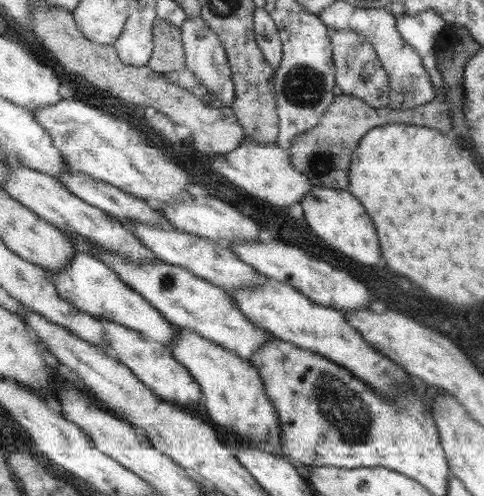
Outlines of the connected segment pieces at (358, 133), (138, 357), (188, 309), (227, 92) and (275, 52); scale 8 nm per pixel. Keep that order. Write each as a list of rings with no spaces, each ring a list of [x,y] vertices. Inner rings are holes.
[[[441,88],[436,93],[434,101],[423,106],[425,108],[423,114],[428,118],[417,118],[416,107],[407,110],[395,110],[388,106],[373,108],[359,98],[336,92],[327,110],[321,113],[317,124],[291,139],[288,150],[289,163],[294,170],[301,172],[314,187],[346,189],[351,154],[357,148],[359,139],[368,130],[381,125],[401,123],[435,129],[440,133],[447,132],[451,130],[451,114],[445,98],[445,91]]]
[[[97,318],[97,320],[104,324],[110,351],[120,362],[131,368],[135,375],[157,396],[174,404],[199,404],[199,399],[202,398],[202,388],[199,387],[198,381],[191,376],[189,369],[171,353],[167,346],[114,321],[103,321],[101,318]]]
[[[65,232],[72,238],[77,252],[89,253],[95,256],[99,261],[107,265],[111,265],[125,283],[131,285],[143,297],[151,301],[159,312],[175,325],[187,328],[205,338],[205,340],[214,341],[215,344],[222,345],[223,348],[231,350],[243,360],[249,361],[249,358],[261,348],[265,346],[269,340],[273,340],[274,336],[271,332],[259,325],[253,325],[248,318],[244,318],[244,314],[239,311],[239,307],[235,305],[233,297],[229,292],[219,285],[212,285],[210,281],[197,277],[194,273],[187,272],[187,269],[162,262],[161,260],[153,260],[151,264],[143,264],[137,266],[131,260],[125,260],[123,256],[117,256],[113,252],[100,250],[93,247],[84,237],[73,232]]]
[[[187,15],[187,19],[185,19],[182,26],[182,41],[186,49],[186,69],[201,81],[203,87],[206,88],[206,92],[217,95],[217,99],[221,101],[221,107],[227,110],[233,102],[234,86],[225,49],[221,46],[217,35],[211,30],[206,20],[201,18],[201,15],[194,17]]]
[[[254,8],[252,18],[253,40],[257,43],[263,58],[271,70],[279,66],[281,42],[272,18],[264,8]]]

